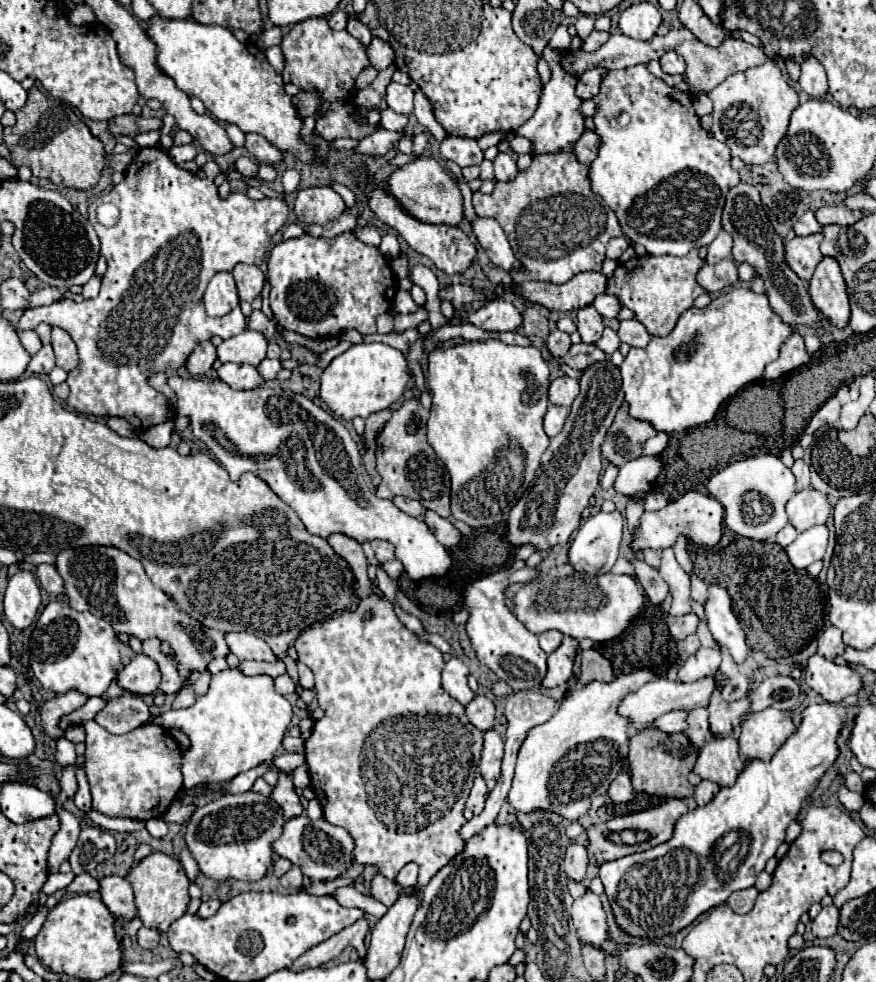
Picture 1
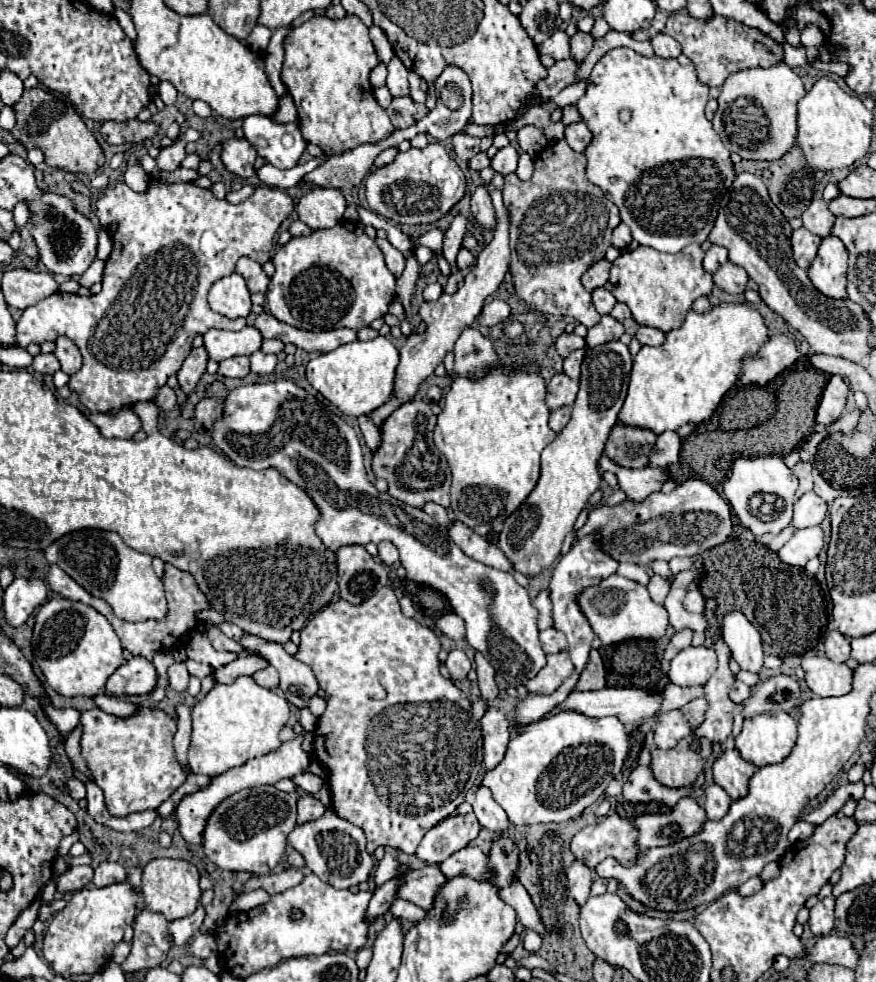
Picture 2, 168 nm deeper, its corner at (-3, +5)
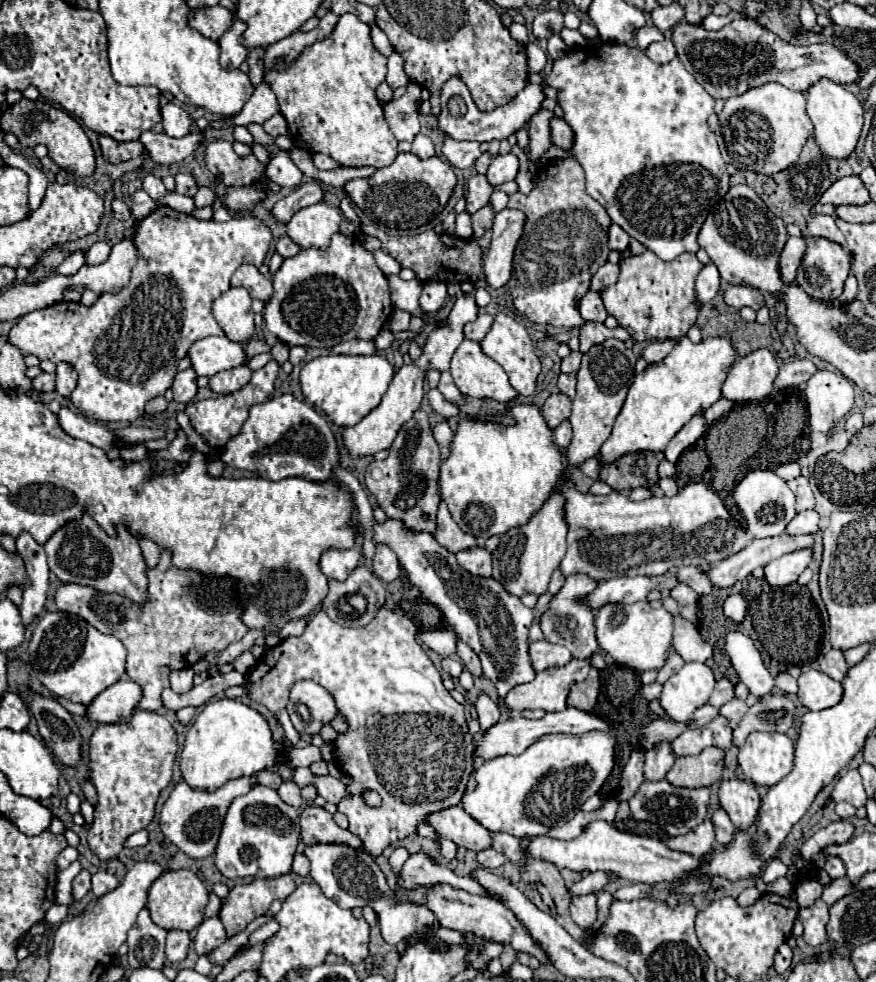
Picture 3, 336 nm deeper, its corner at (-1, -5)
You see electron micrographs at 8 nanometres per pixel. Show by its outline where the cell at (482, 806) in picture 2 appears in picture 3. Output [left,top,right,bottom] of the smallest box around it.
[492,832,526,870]

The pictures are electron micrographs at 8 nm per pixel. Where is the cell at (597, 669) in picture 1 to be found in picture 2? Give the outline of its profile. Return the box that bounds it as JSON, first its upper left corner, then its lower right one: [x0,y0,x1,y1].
[578,650,606,690]

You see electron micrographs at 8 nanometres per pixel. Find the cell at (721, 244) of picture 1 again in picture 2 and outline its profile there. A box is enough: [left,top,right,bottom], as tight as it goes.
[704,246,728,272]

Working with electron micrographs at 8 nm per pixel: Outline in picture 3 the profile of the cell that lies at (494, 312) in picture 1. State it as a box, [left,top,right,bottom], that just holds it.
[464,312,494,342]

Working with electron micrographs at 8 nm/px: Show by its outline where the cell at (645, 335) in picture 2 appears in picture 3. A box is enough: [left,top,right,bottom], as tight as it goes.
[642,340,676,364]

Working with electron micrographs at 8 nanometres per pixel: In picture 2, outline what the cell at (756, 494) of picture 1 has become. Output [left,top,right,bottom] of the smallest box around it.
[722,456,798,536]

